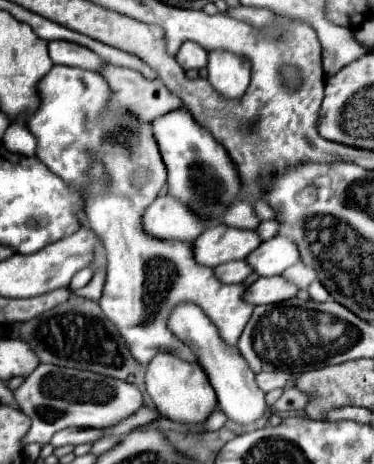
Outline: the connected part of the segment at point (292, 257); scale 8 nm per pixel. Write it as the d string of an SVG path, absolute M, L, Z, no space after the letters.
M274 237L270 241L264 241L258 249L254 249L254 253L250 253L250 257L246 257L246 263L260 277L280 275L284 269L292 267L298 261L298 249L288 237Z

